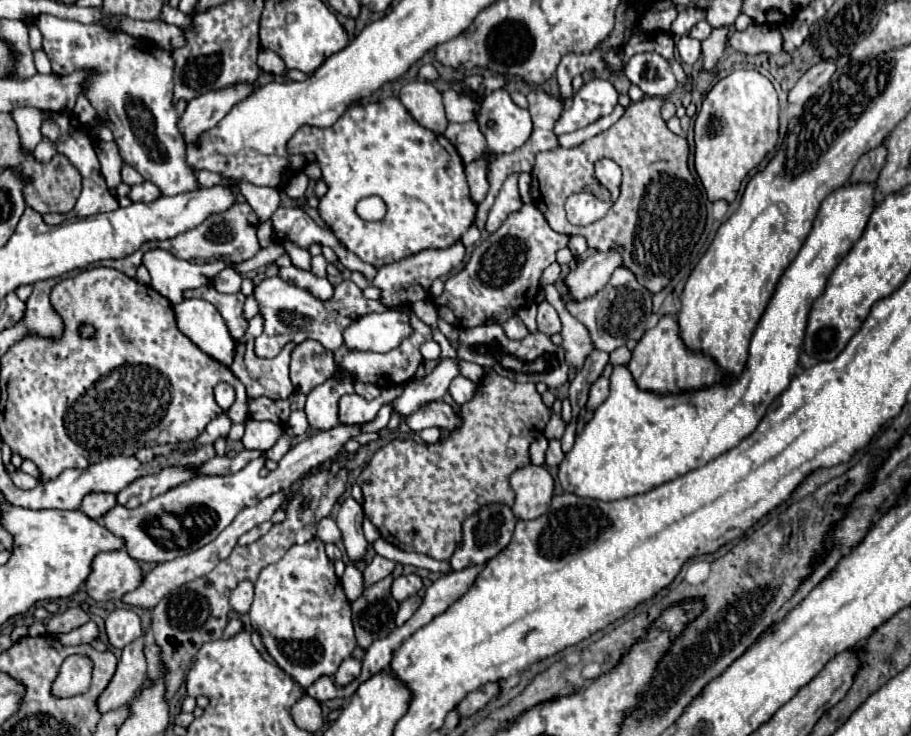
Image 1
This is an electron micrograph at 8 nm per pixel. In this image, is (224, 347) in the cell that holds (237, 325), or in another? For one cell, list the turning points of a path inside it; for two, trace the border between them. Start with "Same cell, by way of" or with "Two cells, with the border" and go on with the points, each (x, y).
Two cells, with the border (184, 298), (204, 299), (213, 304), (225, 320), (231, 337), (238, 342)

